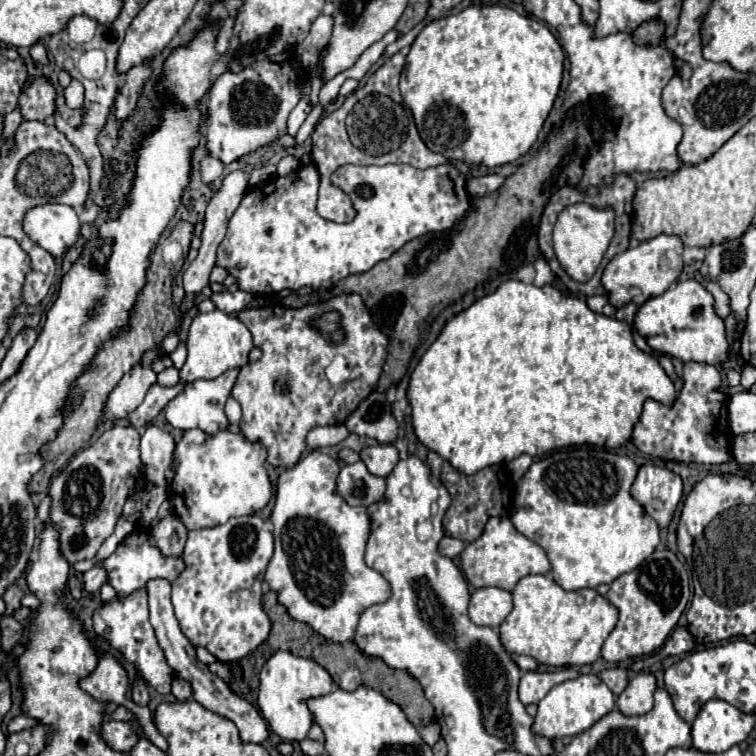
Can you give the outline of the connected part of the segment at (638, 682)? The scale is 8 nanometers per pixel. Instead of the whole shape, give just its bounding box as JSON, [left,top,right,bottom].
[617,672,655,716]

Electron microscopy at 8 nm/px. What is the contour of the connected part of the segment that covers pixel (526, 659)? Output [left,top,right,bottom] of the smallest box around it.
[509,654,537,672]

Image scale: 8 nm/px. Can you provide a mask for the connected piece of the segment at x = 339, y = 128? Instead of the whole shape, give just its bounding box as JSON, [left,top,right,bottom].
[313,52,447,222]

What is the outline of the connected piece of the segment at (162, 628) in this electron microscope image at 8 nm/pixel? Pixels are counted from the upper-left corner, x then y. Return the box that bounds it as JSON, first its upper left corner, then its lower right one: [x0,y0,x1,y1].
[147,580,269,744]

